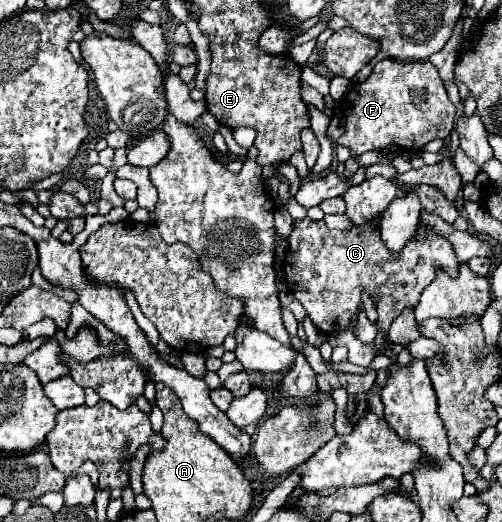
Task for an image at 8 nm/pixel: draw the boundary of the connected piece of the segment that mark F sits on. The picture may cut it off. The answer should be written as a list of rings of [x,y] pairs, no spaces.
[[[385,58],[377,62],[371,76],[347,92],[341,108],[345,134],[337,144],[347,146],[353,156],[373,148],[381,150],[389,144],[421,150],[425,142],[447,138],[455,120],[455,106],[447,96],[437,68],[429,60],[403,64],[393,58]]]

